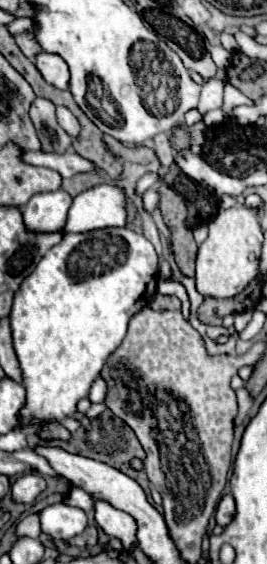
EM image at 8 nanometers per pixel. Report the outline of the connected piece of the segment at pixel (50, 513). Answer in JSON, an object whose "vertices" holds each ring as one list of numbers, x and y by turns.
{"vertices":[[63,502,47,506,39,516,43,532,53,540,69,540,87,528,87,514,81,508,73,508]]}

